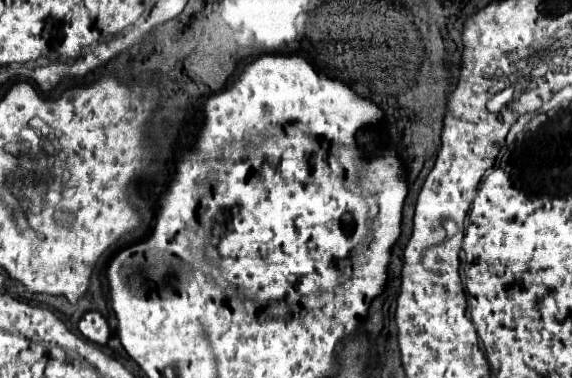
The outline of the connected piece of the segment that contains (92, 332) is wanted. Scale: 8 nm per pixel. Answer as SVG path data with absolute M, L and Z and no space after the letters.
M89 311L79 319L79 331L83 337L87 337L89 341L99 343L99 345L105 345L107 337L109 337L107 321L97 311Z

